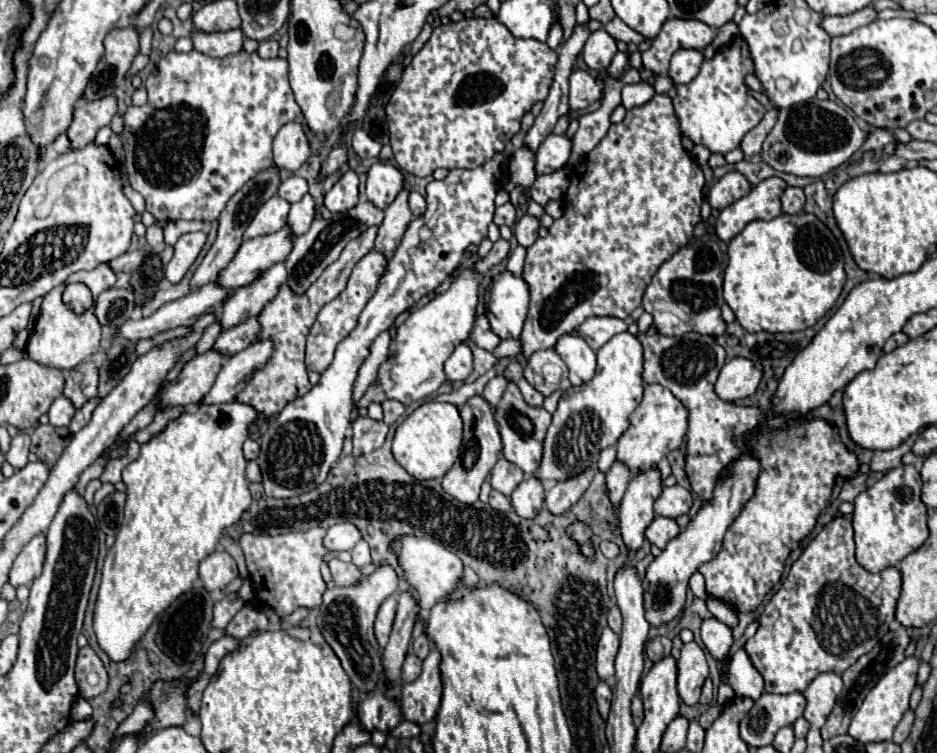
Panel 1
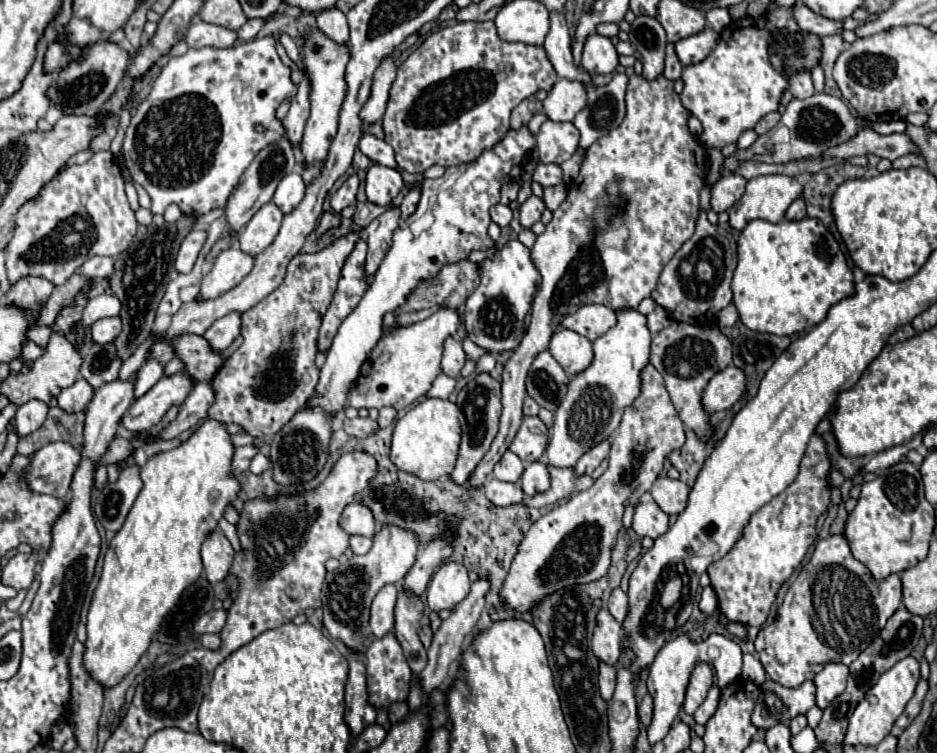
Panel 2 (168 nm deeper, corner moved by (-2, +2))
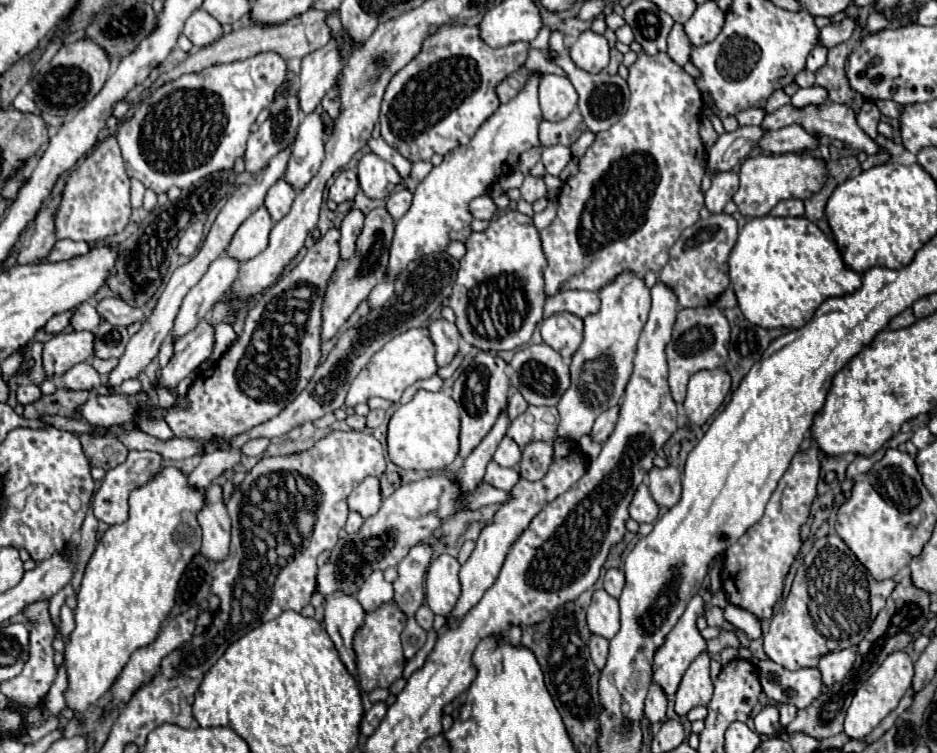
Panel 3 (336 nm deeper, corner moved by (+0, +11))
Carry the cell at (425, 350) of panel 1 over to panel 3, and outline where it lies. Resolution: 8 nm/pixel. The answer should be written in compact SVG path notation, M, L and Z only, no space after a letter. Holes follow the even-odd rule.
M424 327L410 329L398 337L394 337L390 343L386 343L366 365L366 371L362 371L354 383L350 385L350 391L346 395L346 405L354 407L358 403L366 403L370 397L382 397L386 401L396 403L406 387L420 379L428 379L436 373L434 363L434 343L428 337L428 331Z

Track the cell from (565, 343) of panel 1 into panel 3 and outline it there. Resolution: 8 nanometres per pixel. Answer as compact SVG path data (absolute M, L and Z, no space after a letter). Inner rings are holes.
M556 313L542 321L540 333L544 343L558 351L566 363L570 363L582 341L582 319L572 313Z

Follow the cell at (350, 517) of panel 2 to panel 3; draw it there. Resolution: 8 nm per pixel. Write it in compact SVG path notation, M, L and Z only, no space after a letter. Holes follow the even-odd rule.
M366 477L348 497L348 505L352 511L358 511L364 519L374 515L380 509L380 481L376 477Z

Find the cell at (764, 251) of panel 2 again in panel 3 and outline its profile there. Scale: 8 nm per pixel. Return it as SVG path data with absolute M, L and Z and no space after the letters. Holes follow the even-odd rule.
M756 217L744 225L728 257L730 283L744 317L764 329L800 329L828 297L854 293L862 275L846 269L836 243L806 217Z

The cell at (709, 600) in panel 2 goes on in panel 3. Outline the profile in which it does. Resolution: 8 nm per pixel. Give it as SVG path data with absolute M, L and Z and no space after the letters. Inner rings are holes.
M696 595L696 597L688 603L688 607L686 607L684 615L680 617L680 621L676 623L676 627L668 633L666 643L656 651L656 657L654 657L654 681L664 689L664 693L666 693L668 697L672 697L672 695L676 693L676 689L678 689L678 685L680 685L680 679L682 679L684 671L688 669L688 665L690 665L700 653L706 651L706 639L700 635L700 631L698 631L698 627L696 627L696 619L698 619L702 613L704 613L704 599L702 599L700 595Z

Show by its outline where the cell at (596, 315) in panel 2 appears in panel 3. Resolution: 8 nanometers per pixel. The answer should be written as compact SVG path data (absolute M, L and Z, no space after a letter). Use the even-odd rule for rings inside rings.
M560 291L546 299L544 317L550 317L560 311L574 313L578 317L586 317L600 309L600 299L594 291Z

